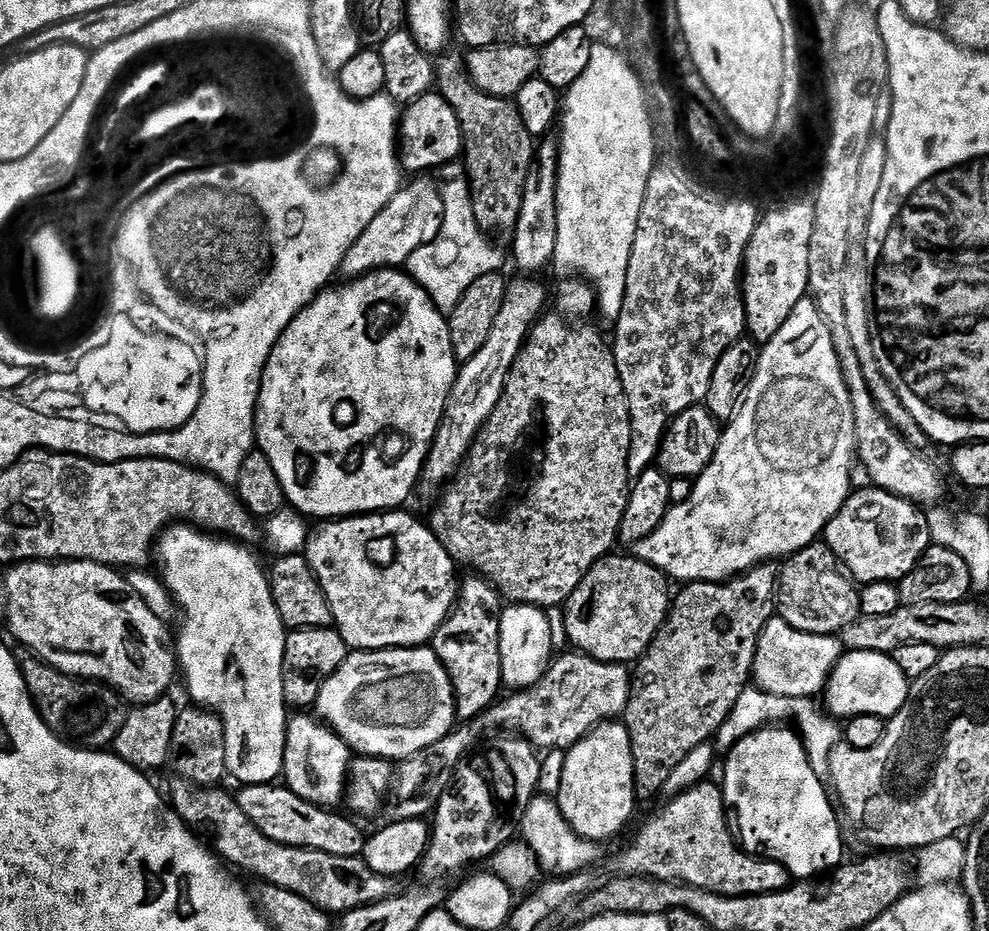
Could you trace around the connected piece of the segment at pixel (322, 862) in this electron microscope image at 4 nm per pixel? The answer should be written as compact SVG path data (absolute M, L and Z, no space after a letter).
M175 774L167 775L158 780L158 787L172 811L177 812L193 832L203 837L223 861L257 876L260 882L290 890L329 914L345 914L393 895L393 881L387 876L374 874L360 856L338 858L309 848L282 846L266 838L251 824L231 791L223 792L220 786L197 786Z

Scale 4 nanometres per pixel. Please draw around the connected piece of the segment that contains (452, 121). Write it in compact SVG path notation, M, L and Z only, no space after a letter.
M425 94L417 97L403 109L398 120L398 156L403 167L420 172L432 166L459 161L462 156L464 135L460 130L451 106L439 94Z

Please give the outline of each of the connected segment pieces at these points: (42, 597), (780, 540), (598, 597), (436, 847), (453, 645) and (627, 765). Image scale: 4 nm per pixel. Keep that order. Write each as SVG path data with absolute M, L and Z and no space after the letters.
M66 560L63 562L13 564L5 572L8 573L4 576L4 600L8 603L8 628L12 631L11 639L13 641L16 639L18 643L24 644L20 646L68 676L79 676L81 680L99 682L104 686L109 684L118 695L133 700L131 703L136 706L154 702L169 691L168 687L172 684L172 668L174 672L174 648L170 643L170 632L168 636L167 626L160 621L161 613L148 606L142 598L133 595L127 579L117 569L110 568L107 564L95 564L93 560Z
M838 414L838 434L842 436L840 448L834 450L834 456L828 464L818 470L810 470L802 476L782 476L774 478L774 484L750 486L744 480L730 480L724 484L718 474L722 470L710 470L695 477L692 493L681 504L673 503L669 507L660 525L648 536L635 541L635 559L649 568L657 568L665 577L680 580L679 582L719 582L730 580L733 576L748 572L749 569L765 562L776 562L779 556L788 556L791 552L800 552L807 544L812 544L827 528L828 523L840 512L844 501L850 495L848 471L854 464L854 441L847 415Z
M614 554L593 564L582 582L565 600L566 620L564 630L579 653L607 664L639 661L647 652L653 638L660 631L670 611L670 592L667 581L651 584L612 584L608 578L608 564L614 562Z
M460 764L435 799L429 842L418 864L419 870L430 878L442 878L468 862L489 859L499 848L502 837L494 830L498 812L492 790L485 778L468 764Z
M477 576L469 577L461 581L453 609L436 629L430 641L435 656L449 672L453 685L454 707L458 710L457 717L462 720L475 718L494 704L499 695L497 692L502 686L500 651L497 644L502 630L499 617L495 614L499 609L500 598L495 588L486 580Z
M604 722L593 727L586 736L563 753L564 769L560 772L560 789L554 793L554 799L560 805L564 821L579 835L588 840L605 842L625 826L636 806L636 768L632 764L632 748L628 744L628 733L623 727L612 722Z

